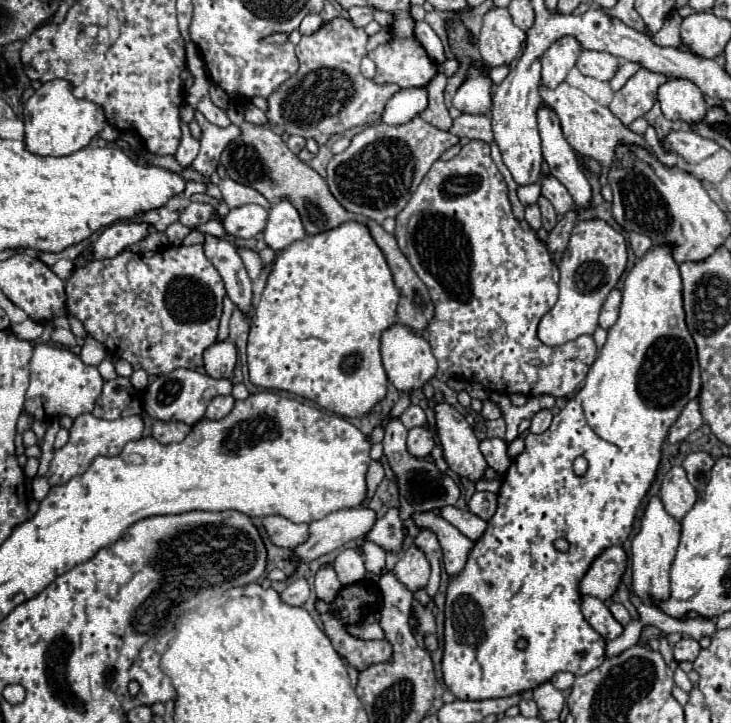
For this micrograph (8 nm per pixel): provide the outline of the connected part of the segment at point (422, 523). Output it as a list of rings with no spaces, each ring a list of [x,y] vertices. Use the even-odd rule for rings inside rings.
[[[414,513],[412,521],[416,527],[430,529],[438,535],[438,541],[442,545],[445,571],[448,575],[458,575],[464,569],[468,553],[474,547],[474,543],[436,513]]]

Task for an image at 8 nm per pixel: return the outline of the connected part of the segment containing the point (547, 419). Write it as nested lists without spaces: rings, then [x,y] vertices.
[[[540,409],[534,417],[532,417],[532,425],[530,425],[530,433],[544,433],[552,423],[552,413],[548,409]]]

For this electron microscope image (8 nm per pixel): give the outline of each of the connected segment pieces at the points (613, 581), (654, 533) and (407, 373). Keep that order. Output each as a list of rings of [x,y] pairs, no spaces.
[[[608,547],[588,569],[584,579],[580,581],[582,595],[598,597],[600,601],[608,601],[626,571],[626,551],[622,547]]]
[[[652,497],[644,511],[640,533],[631,541],[632,589],[640,597],[640,601],[654,605],[654,601],[666,601],[666,597],[670,597],[668,573],[678,549],[678,541],[680,541],[680,521],[666,513],[658,497]]]
[[[394,323],[388,329],[384,329],[380,337],[380,351],[382,351],[382,363],[386,369],[386,375],[390,383],[400,391],[416,391],[422,389],[426,381],[430,381],[436,373],[436,357],[432,355],[430,343],[424,335],[414,333],[410,327]]]

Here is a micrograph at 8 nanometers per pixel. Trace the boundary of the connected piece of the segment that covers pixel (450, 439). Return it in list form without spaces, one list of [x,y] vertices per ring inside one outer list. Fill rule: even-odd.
[[[436,403],[434,413],[436,413],[436,433],[438,439],[442,441],[444,459],[448,467],[460,477],[478,481],[488,465],[478,449],[480,441],[476,439],[472,427],[448,403]]]

